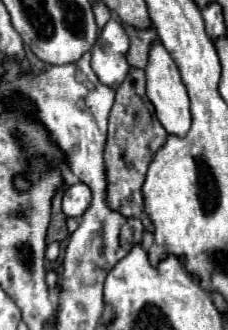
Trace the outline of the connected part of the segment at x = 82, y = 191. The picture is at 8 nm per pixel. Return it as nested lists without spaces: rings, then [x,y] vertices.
[[[73,184],[63,194],[63,212],[71,218],[79,218],[91,204],[91,190],[85,184]]]

